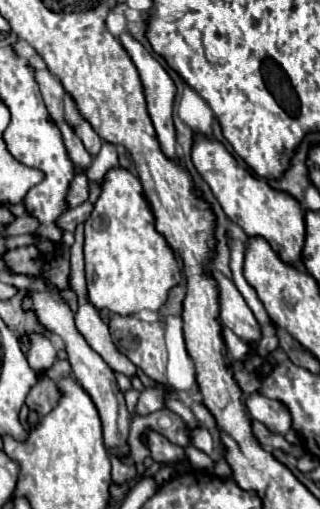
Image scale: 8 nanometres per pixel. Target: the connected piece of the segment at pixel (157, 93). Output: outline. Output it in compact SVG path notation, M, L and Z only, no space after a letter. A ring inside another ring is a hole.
M123 33L119 37L121 45L125 47L125 51L131 55L131 61L135 63L137 71L139 71L139 77L143 81L143 89L145 89L145 99L147 99L147 109L149 109L149 115L151 115L151 121L153 121L153 127L157 131L157 139L161 143L161 149L167 157L175 159L177 153L175 153L175 127L173 127L173 101L175 101L175 83L173 79L167 75L167 71L161 67L161 63L157 59L151 57L151 53L131 35L131 33Z

